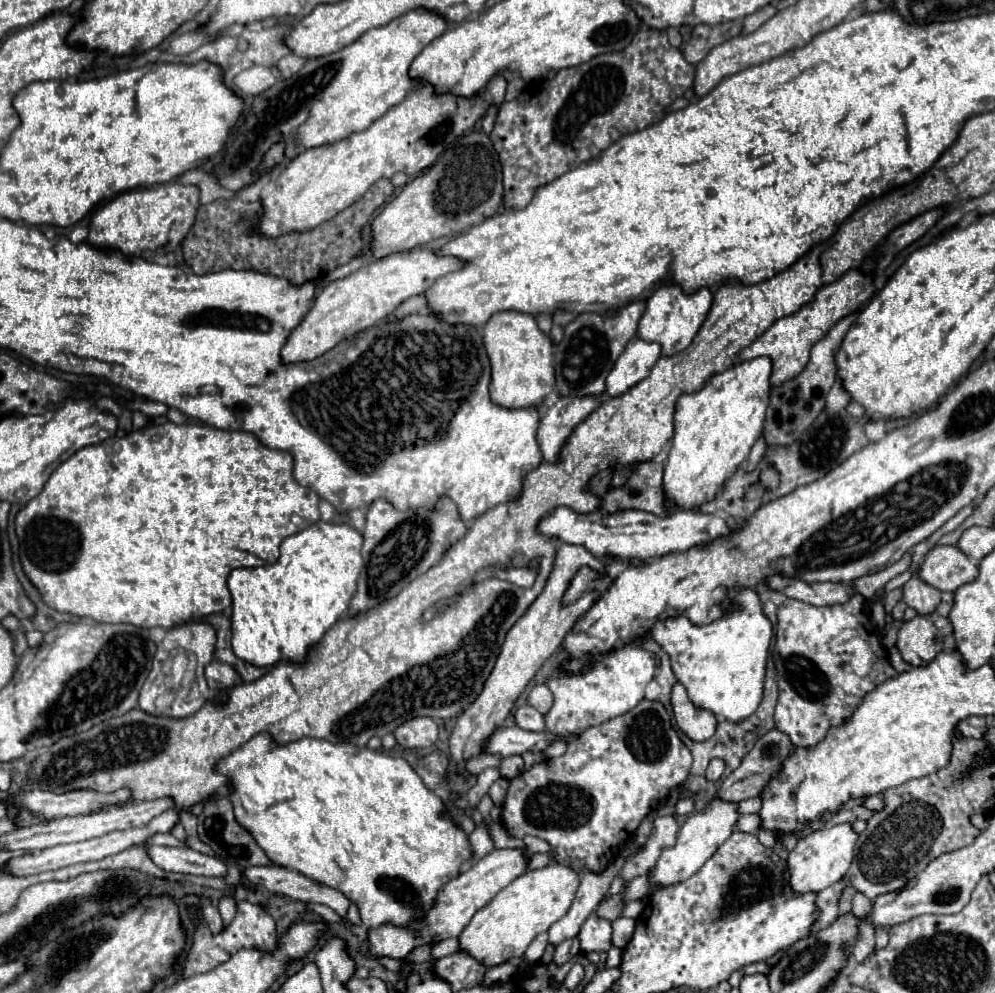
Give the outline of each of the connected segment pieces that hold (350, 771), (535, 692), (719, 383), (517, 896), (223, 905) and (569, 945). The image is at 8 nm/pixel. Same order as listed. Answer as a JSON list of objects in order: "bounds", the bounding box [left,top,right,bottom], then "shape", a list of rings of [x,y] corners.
[{"bounds":[217,734,473,930],"shape":[[[257,734],[243,746],[239,746],[235,752],[231,752],[227,758],[223,758],[217,764],[217,770],[231,780],[233,786],[231,802],[235,808],[237,822],[255,836],[257,844],[265,850],[265,854],[273,860],[273,864],[301,872],[303,876],[311,880],[319,880],[319,884],[327,884],[329,888],[339,888],[339,892],[343,892],[353,904],[357,904],[361,914],[361,924],[367,930],[379,928],[383,924],[399,924],[399,928],[407,928],[407,924],[413,924],[415,920],[423,920],[423,916],[427,916],[427,912],[435,906],[435,896],[439,894],[443,884],[459,876],[461,868],[473,860],[467,834],[453,818],[447,816],[445,802],[423,784],[423,780],[403,758],[389,756],[381,750],[371,750],[367,746],[359,748],[353,744],[331,744],[327,740],[317,740],[317,738],[301,738],[287,746],[277,746],[269,734]]]},{"bounds":[527,684,553,714],"shape":[[[537,684],[537,686],[531,688],[531,692],[527,696],[527,702],[533,708],[537,708],[541,714],[545,714],[551,708],[551,704],[553,704],[553,694],[551,694],[551,690],[545,684]]]},{"bounds":[663,356,771,510],"shape":[[[759,356],[733,364],[721,374],[713,374],[701,390],[679,396],[673,446],[663,474],[671,510],[689,510],[711,500],[735,468],[747,460],[751,446],[763,432],[771,372],[771,358]]]},{"bounds":[459,864,579,966],"shape":[[[549,864],[541,870],[527,870],[471,918],[467,928],[459,934],[461,950],[467,950],[485,966],[497,966],[503,962],[519,964],[531,940],[567,914],[577,888],[579,872],[569,866]]]},{"bounds":[217,894,235,926],"shape":[[[225,894],[225,896],[221,896],[221,898],[219,898],[219,904],[217,904],[217,908],[219,908],[219,912],[221,912],[223,924],[227,926],[227,924],[233,920],[233,916],[235,916],[235,898],[233,898],[231,894]]]},{"bounds":[553,936,581,964],"shape":[[[575,936],[575,938],[569,938],[569,940],[565,940],[565,942],[561,942],[557,948],[555,948],[555,956],[553,956],[553,960],[555,960],[555,964],[565,964],[567,960],[571,960],[575,954],[579,954],[581,952],[581,948],[579,948],[579,938]]]}]

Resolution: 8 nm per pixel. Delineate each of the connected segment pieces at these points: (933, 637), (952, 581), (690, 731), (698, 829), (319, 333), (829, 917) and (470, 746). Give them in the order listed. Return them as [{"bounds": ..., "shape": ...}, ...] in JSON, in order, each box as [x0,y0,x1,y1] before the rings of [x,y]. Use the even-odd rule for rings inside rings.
[{"bounds":[897,616,943,666],"shape":[[[915,616],[901,624],[897,648],[905,662],[925,666],[943,650],[943,634],[929,618]]]},{"bounds":[919,546,977,592],"shape":[[[935,546],[927,552],[921,568],[919,568],[919,578],[927,584],[931,584],[937,590],[947,590],[947,592],[955,592],[961,584],[967,584],[971,580],[977,578],[977,566],[957,548],[957,546]]]},{"bounds":[671,682,717,740],"shape":[[[681,682],[673,686],[671,692],[671,704],[675,712],[675,720],[679,728],[693,740],[707,740],[713,736],[715,726],[717,726],[717,716],[713,712],[707,712],[705,708],[697,708]]]},{"bounds":[649,796,739,890],"shape":[[[719,796],[711,798],[705,810],[701,810],[697,814],[691,814],[679,830],[677,844],[673,848],[663,850],[655,870],[649,874],[653,890],[657,890],[661,886],[679,884],[679,882],[687,880],[691,874],[695,874],[717,852],[717,848],[721,844],[725,844],[729,840],[729,836],[737,830],[737,820],[739,820],[737,802],[729,802],[729,800],[723,800]]]},{"bounds":[281,248,459,362],"shape":[[[427,248],[393,252],[389,256],[363,264],[357,272],[331,282],[317,294],[313,308],[291,332],[285,348],[281,350],[283,362],[303,362],[325,354],[339,340],[375,326],[379,320],[395,312],[395,308],[401,306],[407,298],[425,292],[431,288],[431,284],[435,284],[439,276],[455,272],[455,268],[459,268],[459,260],[455,260],[455,256],[439,256],[439,252]]]},{"bounds":[811,876,849,932],"shape":[[[845,876],[839,884],[833,884],[833,886],[825,888],[825,890],[821,890],[821,892],[817,894],[817,906],[819,906],[819,910],[821,910],[821,916],[819,916],[819,920],[813,924],[813,930],[811,930],[811,932],[817,932],[817,930],[821,930],[821,928],[827,928],[827,926],[837,918],[837,900],[839,900],[841,888],[843,888],[845,884],[849,884],[847,876]]]},{"bounds":[449,544,603,774],"shape":[[[563,544],[561,546],[561,550],[557,552],[557,558],[555,558],[555,564],[553,564],[553,570],[551,570],[551,574],[549,574],[549,578],[547,578],[547,584],[545,584],[545,588],[543,588],[543,592],[537,596],[537,600],[529,606],[529,610],[513,624],[513,628],[507,632],[507,636],[505,636],[505,642],[503,642],[503,646],[501,646],[501,652],[499,652],[499,658],[497,658],[497,662],[495,662],[495,668],[493,668],[493,672],[491,672],[491,676],[487,678],[487,682],[485,682],[485,688],[483,688],[483,692],[477,696],[477,700],[457,718],[457,724],[455,724],[455,730],[453,730],[453,734],[451,734],[451,738],[449,738],[449,746],[451,746],[451,764],[449,764],[449,772],[463,772],[463,774],[467,774],[465,770],[463,770],[463,762],[467,760],[467,758],[471,758],[471,756],[477,756],[477,754],[481,754],[483,752],[483,746],[485,746],[485,740],[493,734],[493,730],[497,728],[497,726],[501,726],[503,724],[503,720],[509,716],[509,712],[511,712],[511,708],[513,708],[513,704],[515,704],[515,700],[519,698],[519,694],[525,690],[525,686],[531,682],[531,678],[535,676],[535,672],[541,668],[541,664],[563,644],[563,638],[567,636],[567,632],[575,626],[575,622],[579,620],[579,616],[583,616],[589,608],[591,608],[591,604],[599,598],[599,592],[589,592],[589,594],[583,594],[575,604],[569,604],[569,606],[561,606],[561,596],[563,596],[563,592],[565,592],[565,588],[569,586],[569,580],[573,578],[573,574],[581,568],[581,566],[591,566],[591,568],[595,568],[595,570],[603,570],[603,564],[601,564],[601,560],[597,560],[595,556],[591,556],[583,546],[571,546],[571,544]]]}]

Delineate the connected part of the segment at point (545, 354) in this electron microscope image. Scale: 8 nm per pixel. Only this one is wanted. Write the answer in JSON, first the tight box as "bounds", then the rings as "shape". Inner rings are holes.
{"bounds":[483,310,553,408],"shape":[[[503,310],[493,314],[483,326],[483,342],[491,360],[491,400],[503,408],[539,406],[553,390],[553,342],[539,330],[537,318],[517,310]]]}

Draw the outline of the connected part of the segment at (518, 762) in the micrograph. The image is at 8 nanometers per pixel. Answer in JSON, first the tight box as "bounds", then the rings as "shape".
{"bounds":[499,756,523,780],"shape":[[[507,756],[507,758],[503,758],[499,770],[501,770],[501,776],[505,776],[505,778],[509,778],[509,780],[515,778],[515,776],[521,774],[521,770],[523,770],[523,760],[521,760],[521,756]]]}

